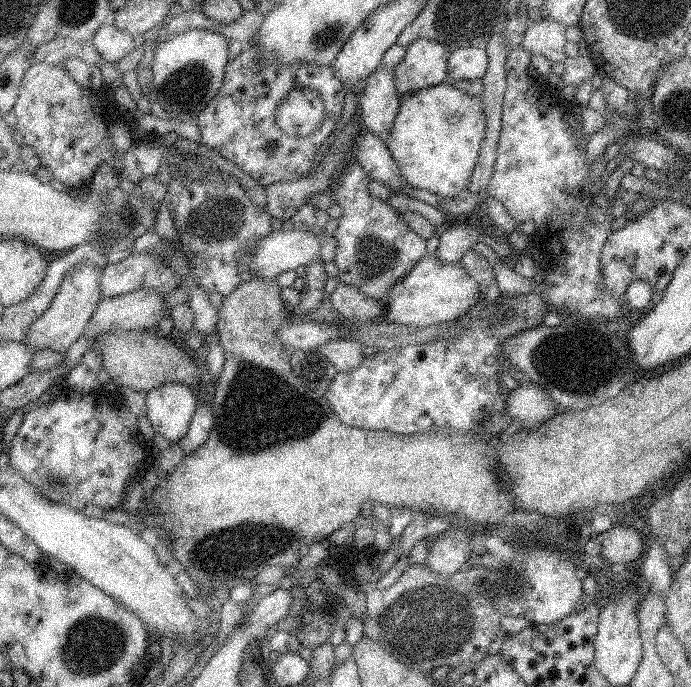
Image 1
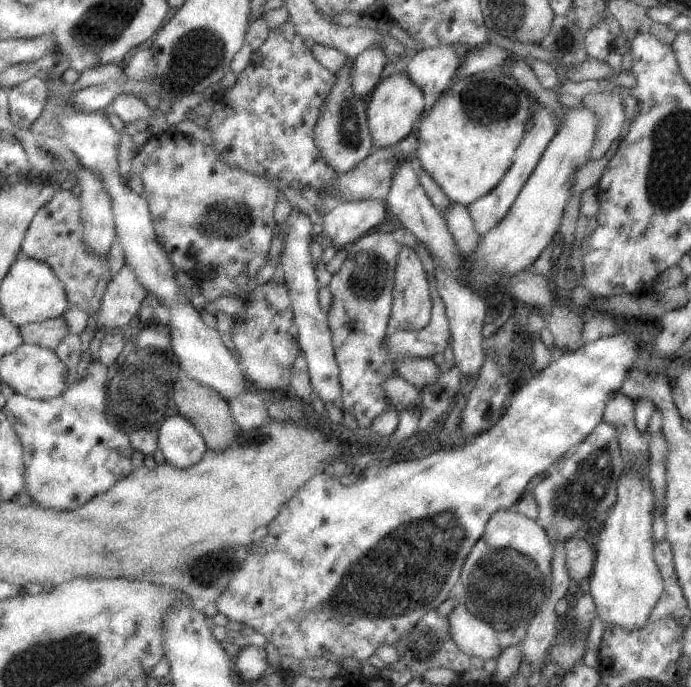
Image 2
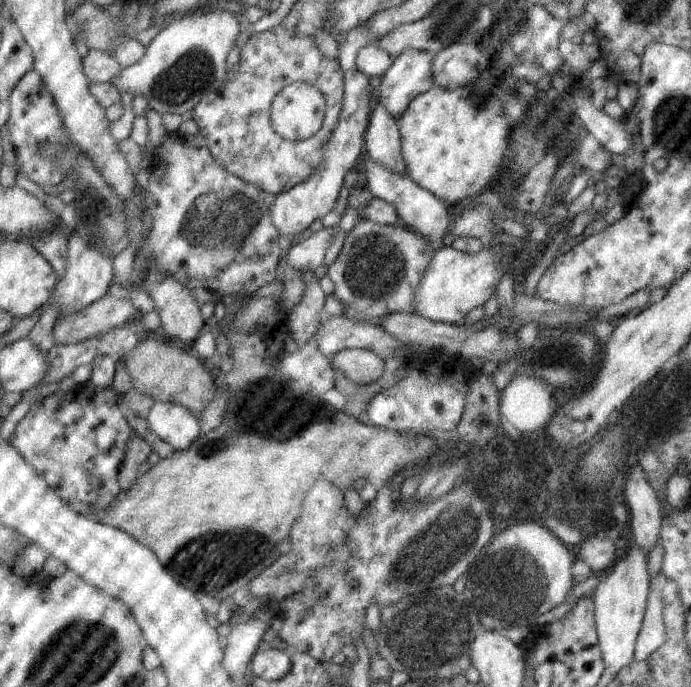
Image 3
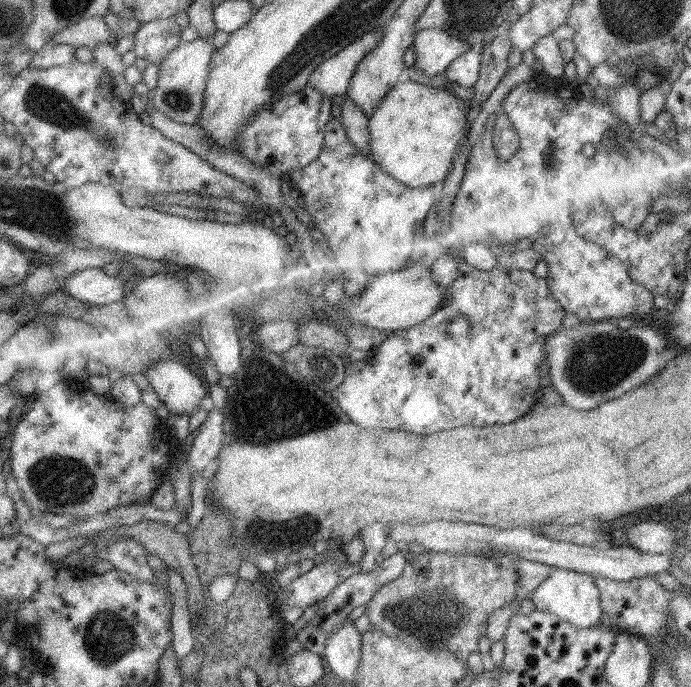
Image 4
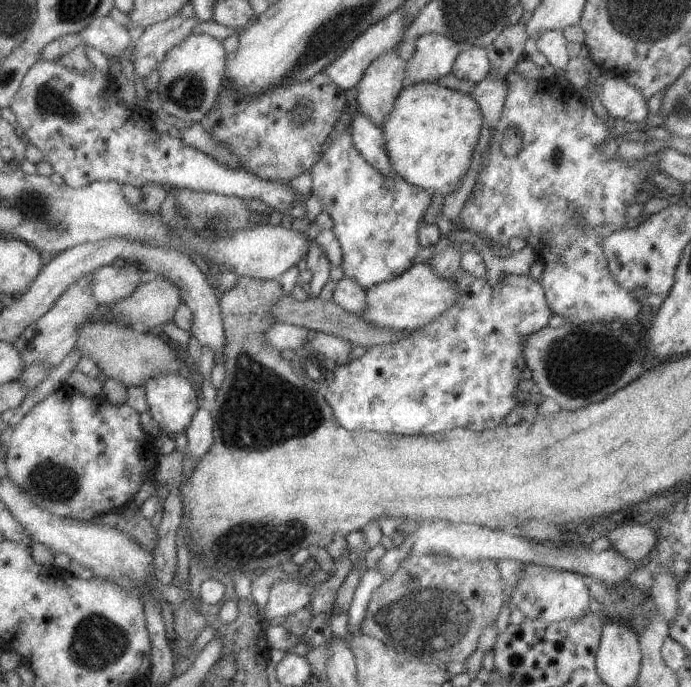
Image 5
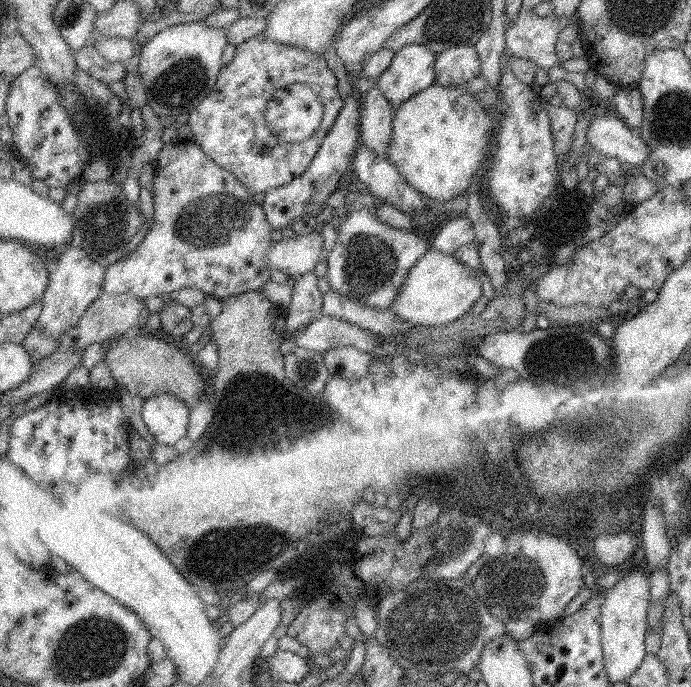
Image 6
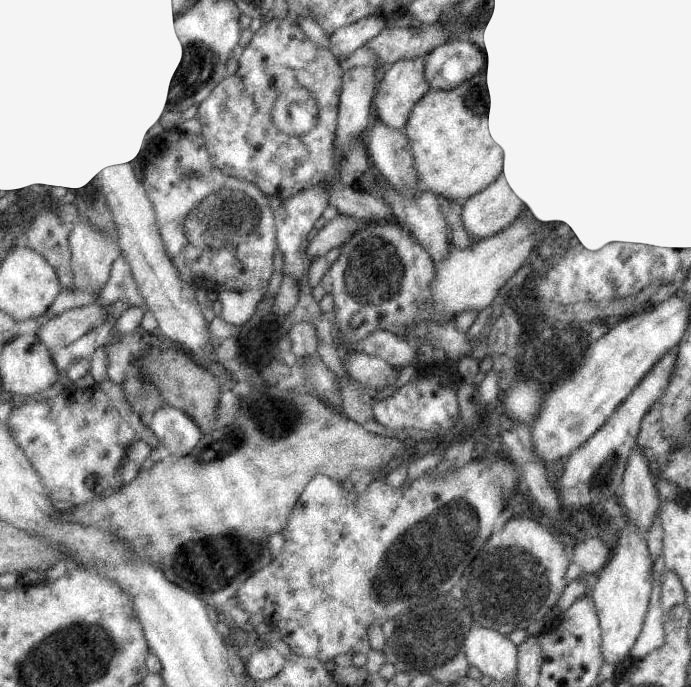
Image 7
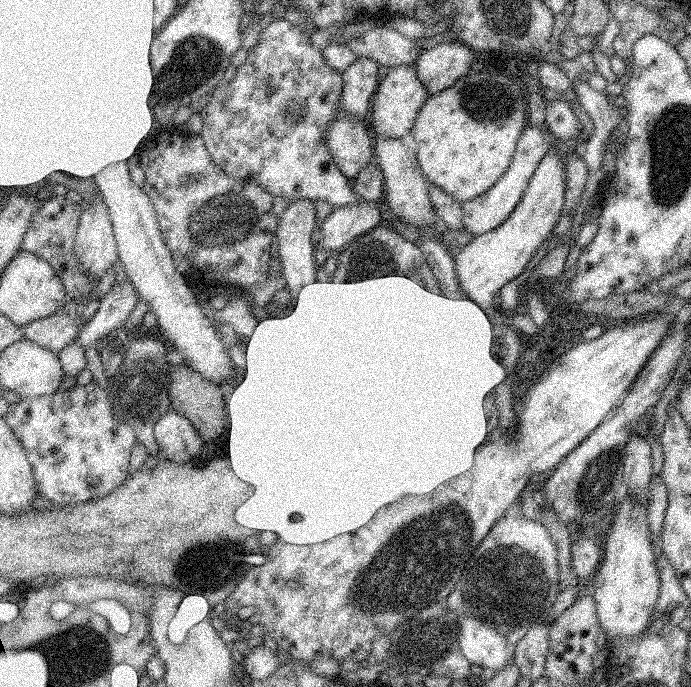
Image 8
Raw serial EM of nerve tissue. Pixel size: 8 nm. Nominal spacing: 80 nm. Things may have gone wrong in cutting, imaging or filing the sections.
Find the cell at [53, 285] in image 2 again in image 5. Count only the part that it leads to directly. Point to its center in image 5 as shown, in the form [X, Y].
[12, 267]

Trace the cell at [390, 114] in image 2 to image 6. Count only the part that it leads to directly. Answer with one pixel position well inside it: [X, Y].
[410, 70]

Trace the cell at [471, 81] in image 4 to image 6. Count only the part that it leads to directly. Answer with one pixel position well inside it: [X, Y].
[457, 66]

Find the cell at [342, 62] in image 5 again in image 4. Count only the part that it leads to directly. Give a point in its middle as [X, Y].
[332, 78]

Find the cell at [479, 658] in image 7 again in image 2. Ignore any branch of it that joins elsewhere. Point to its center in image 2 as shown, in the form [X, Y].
[473, 636]

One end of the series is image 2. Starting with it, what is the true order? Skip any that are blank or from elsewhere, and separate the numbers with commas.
2, 8, 7, 3, 6, 1, 5, 4

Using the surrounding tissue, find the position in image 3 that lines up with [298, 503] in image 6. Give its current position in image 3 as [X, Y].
[293, 504]

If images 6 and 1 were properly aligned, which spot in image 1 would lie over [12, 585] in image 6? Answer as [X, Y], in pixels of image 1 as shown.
[7, 587]

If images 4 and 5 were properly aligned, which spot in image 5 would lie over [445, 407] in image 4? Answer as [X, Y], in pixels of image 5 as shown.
[437, 409]

